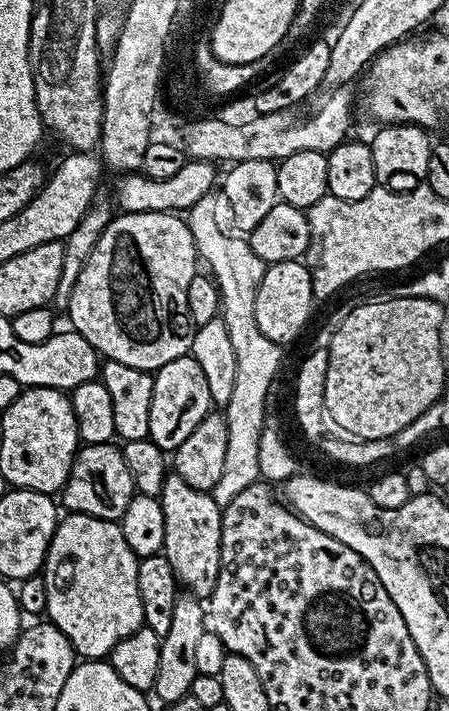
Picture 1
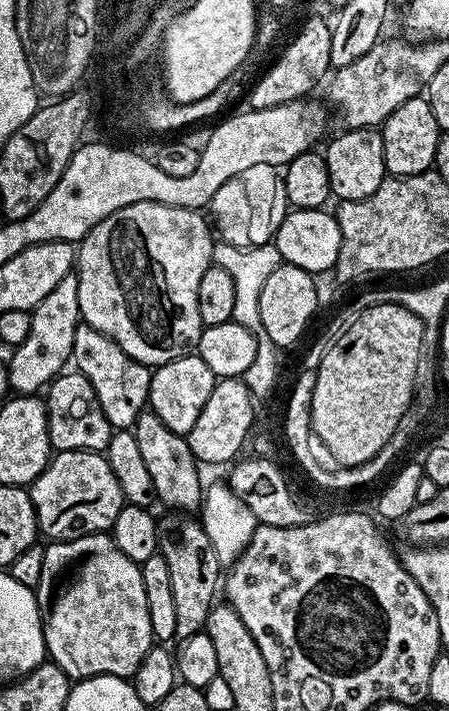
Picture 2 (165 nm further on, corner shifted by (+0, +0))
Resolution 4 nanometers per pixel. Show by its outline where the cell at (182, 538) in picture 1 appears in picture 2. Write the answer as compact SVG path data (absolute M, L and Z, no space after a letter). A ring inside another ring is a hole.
M146 410L136 419L135 426L138 451L150 470L150 478L154 478L154 490L157 501L168 510L179 510L191 513L199 509L202 503L202 483L197 458L190 450L187 439L174 430L162 426L162 418L151 410ZM197 468L197 469L196 469Z

